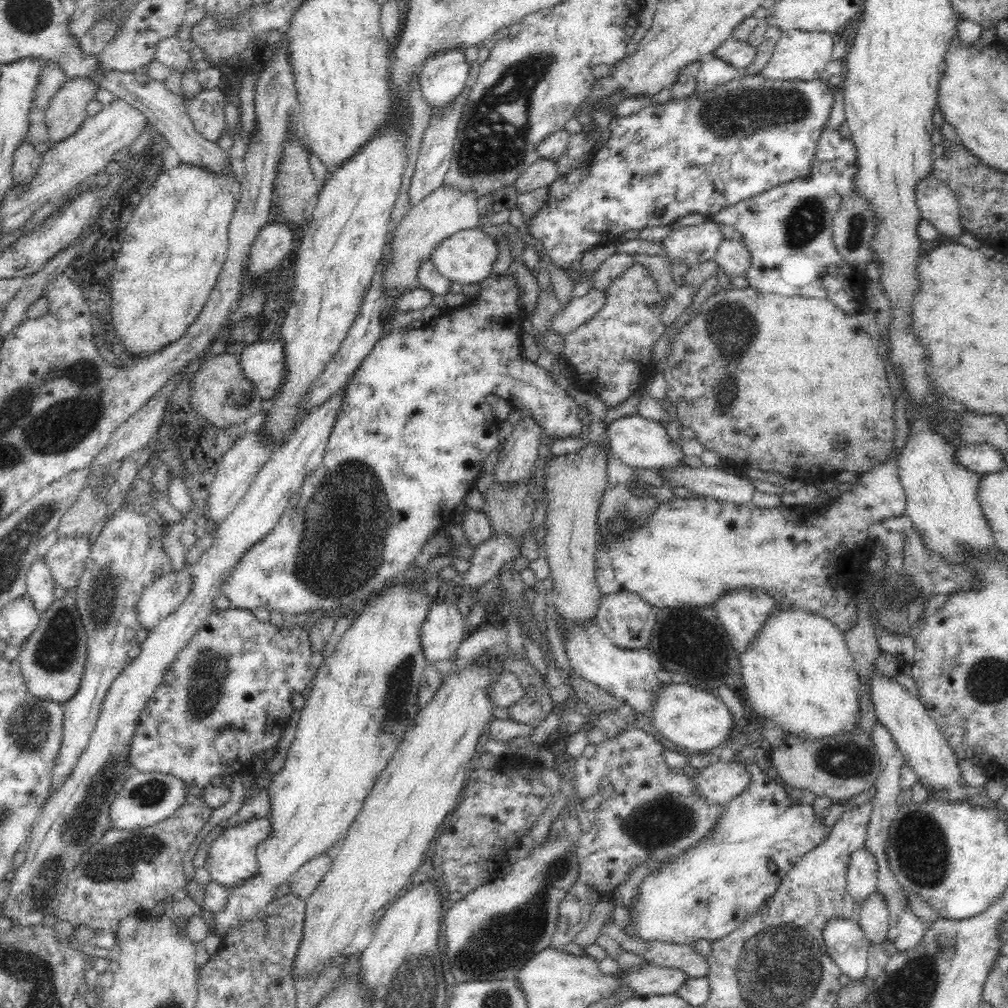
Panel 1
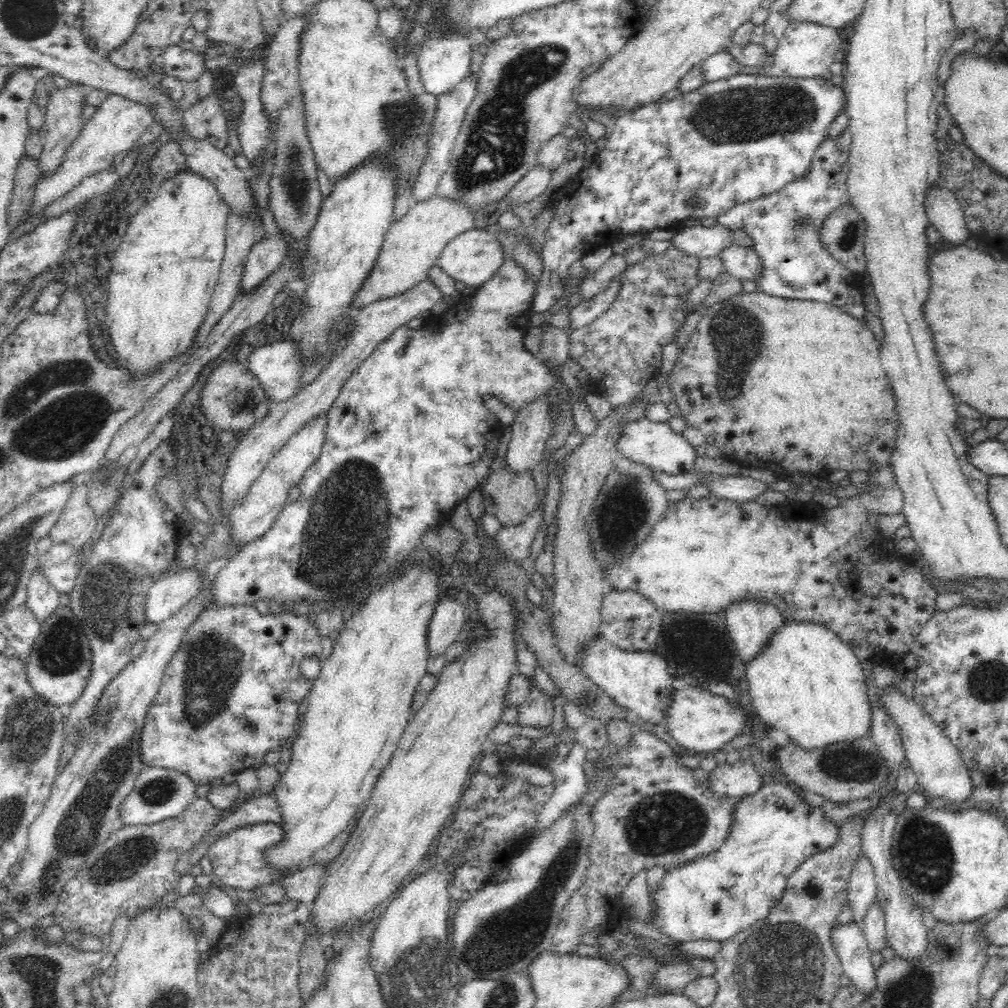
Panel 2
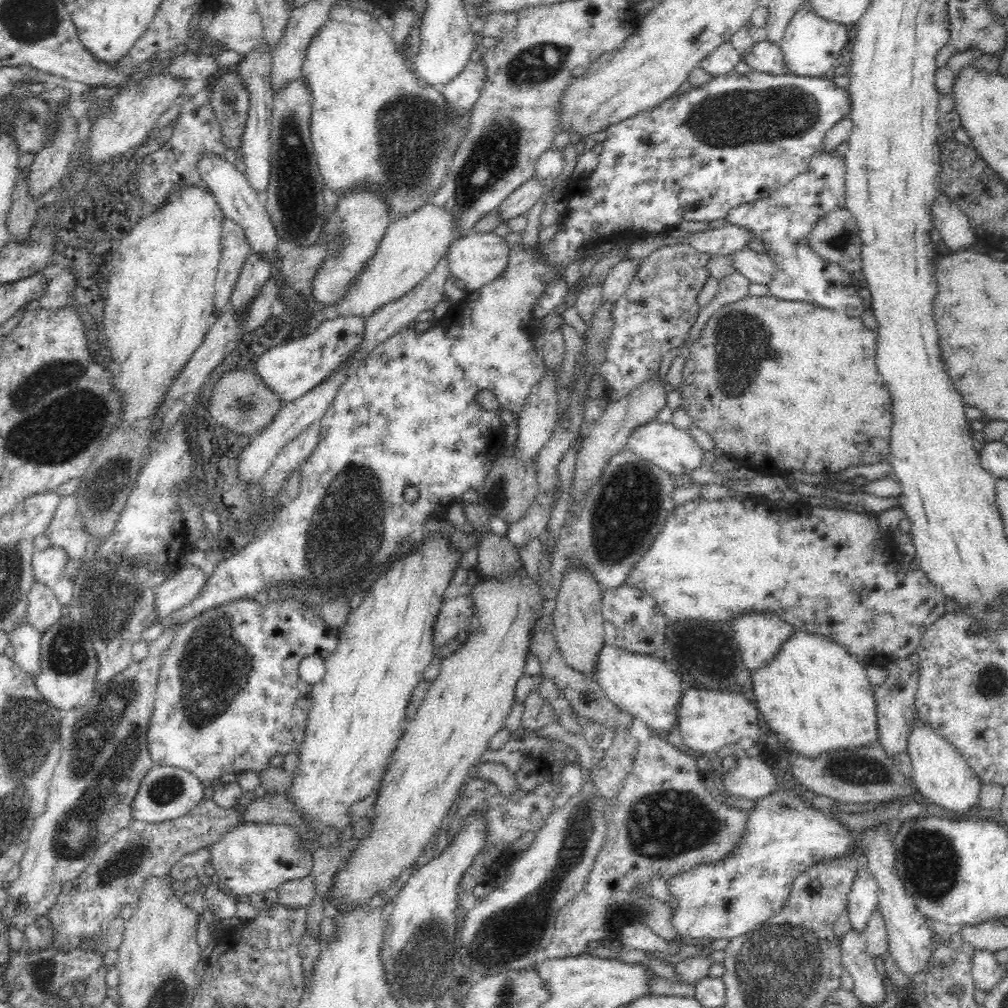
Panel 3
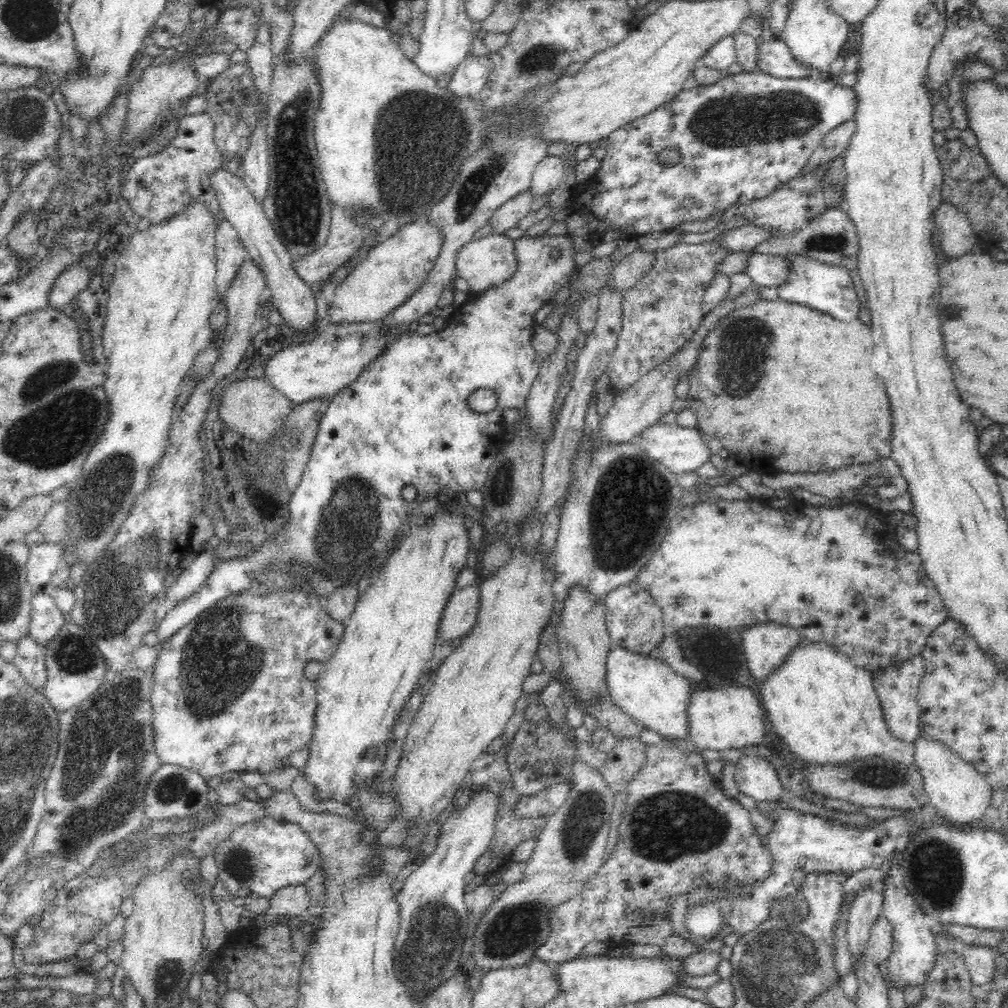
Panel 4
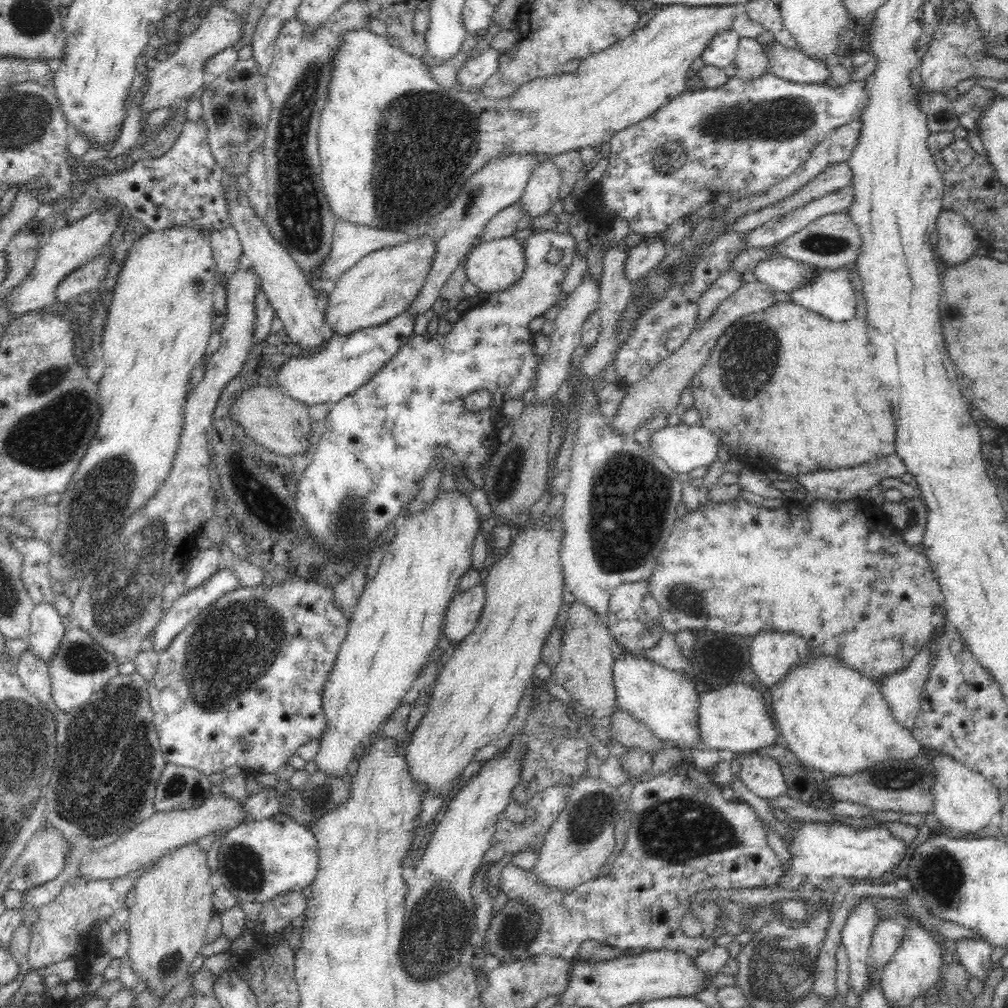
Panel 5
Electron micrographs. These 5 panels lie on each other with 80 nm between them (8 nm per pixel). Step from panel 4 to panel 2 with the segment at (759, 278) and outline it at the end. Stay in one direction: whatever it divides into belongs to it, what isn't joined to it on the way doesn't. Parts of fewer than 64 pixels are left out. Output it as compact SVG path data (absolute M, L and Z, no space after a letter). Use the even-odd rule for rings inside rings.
M730 244L718 254L718 259L722 261L724 270L734 278L754 281L762 272L760 257L752 247Z

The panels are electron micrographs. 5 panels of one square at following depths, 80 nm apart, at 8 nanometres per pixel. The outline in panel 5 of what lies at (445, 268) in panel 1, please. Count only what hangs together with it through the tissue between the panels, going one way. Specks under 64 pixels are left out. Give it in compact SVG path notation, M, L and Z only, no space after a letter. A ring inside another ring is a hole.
M513 235L494 240L479 240L472 246L461 261L466 271L466 278L480 291L498 292L507 290L524 274L524 249L521 241Z

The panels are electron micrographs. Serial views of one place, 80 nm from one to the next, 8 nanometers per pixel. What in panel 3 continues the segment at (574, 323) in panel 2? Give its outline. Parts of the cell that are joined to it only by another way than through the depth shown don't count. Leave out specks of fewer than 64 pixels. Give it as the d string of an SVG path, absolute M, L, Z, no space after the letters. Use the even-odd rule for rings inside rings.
M624 259L617 262L603 281L603 296L601 308L604 304L616 303L626 292L632 276L636 274L641 259Z

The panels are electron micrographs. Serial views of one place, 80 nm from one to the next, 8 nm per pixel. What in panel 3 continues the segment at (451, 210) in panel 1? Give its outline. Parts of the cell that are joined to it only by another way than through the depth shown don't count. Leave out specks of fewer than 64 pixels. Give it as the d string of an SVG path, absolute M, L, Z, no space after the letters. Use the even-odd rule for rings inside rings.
M428 200L404 217L392 219L374 256L350 286L346 298L336 306L340 315L371 316L379 307L404 297L444 256L450 244L458 238L457 220L449 210Z

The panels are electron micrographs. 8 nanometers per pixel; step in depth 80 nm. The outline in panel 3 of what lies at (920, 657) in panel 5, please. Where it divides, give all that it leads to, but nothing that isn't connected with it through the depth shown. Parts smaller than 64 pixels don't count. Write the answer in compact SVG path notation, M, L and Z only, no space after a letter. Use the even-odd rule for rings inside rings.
M915 653L910 658L893 660L885 666L888 668L888 677L882 684L873 687L876 701L876 727L878 727L877 744L894 762L896 755L906 753L906 742L908 742L912 724L917 722L914 720L917 714L915 694L917 693L916 676L919 674L920 663Z

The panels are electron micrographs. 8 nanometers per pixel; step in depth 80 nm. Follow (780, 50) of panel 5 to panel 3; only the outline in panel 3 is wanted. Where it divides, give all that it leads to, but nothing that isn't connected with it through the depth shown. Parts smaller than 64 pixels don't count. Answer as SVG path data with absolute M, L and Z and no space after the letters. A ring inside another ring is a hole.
M767 40L754 42L752 48L746 54L740 54L740 58L746 64L750 65L752 70L786 75L786 71L782 69L780 44L772 44Z

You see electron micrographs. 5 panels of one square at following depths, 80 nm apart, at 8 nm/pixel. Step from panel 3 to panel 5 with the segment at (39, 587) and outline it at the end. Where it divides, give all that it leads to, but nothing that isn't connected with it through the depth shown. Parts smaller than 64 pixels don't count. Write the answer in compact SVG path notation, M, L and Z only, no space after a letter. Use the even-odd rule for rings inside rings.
M49 602L34 604L26 642L39 658L48 663L54 656L54 650L62 640L64 632L62 616L55 606Z

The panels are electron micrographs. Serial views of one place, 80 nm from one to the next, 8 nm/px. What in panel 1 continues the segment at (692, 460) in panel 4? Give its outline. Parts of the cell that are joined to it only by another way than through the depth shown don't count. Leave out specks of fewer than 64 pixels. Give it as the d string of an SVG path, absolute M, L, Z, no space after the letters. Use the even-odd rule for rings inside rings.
M640 414L626 415L612 420L606 426L608 445L616 457L626 466L638 468L676 468L681 466L683 452L680 444L673 444L660 423L648 420Z

